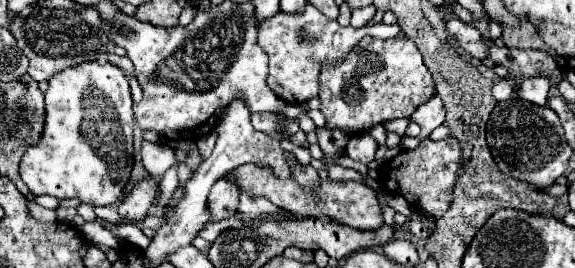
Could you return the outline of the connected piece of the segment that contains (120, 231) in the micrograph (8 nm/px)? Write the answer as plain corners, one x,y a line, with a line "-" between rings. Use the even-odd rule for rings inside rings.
97,218
97,222
103,228
107,228
109,232
113,232
117,238
121,238
121,240
125,240
129,244
135,244
141,250
145,250
149,246
149,238
137,226
133,226
133,224
113,224
113,222
101,220
101,218

